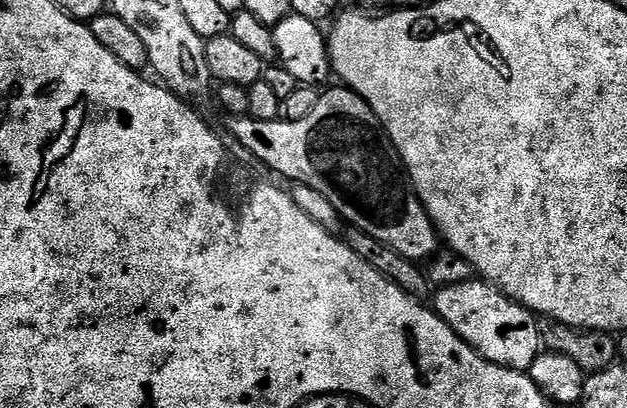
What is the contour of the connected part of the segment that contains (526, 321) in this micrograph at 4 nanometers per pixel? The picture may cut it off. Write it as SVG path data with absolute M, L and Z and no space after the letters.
M479 278L455 284L449 288L435 289L434 310L482 358L510 370L527 372L528 367L542 351L542 324L536 313L514 302L494 285Z

